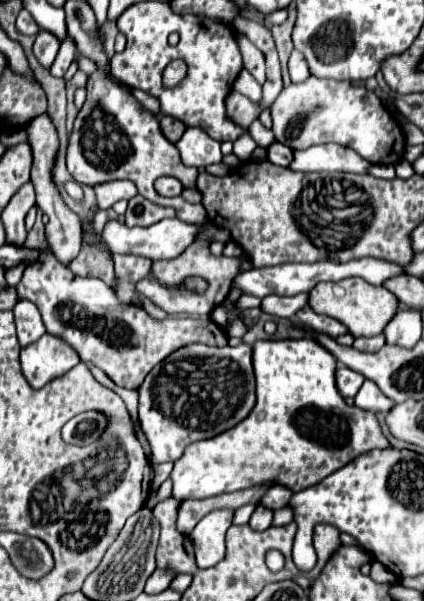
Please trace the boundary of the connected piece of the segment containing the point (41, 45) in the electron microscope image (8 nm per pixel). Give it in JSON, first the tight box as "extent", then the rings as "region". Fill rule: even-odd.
{"extent":[34,31,60,69],"region":[[[40,31],[38,37],[36,37],[36,41],[34,41],[34,57],[38,59],[38,63],[42,67],[48,69],[54,63],[58,47],[60,47],[60,41],[52,33]]]}

